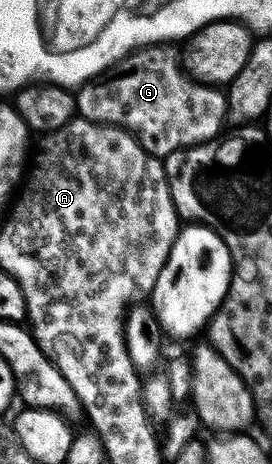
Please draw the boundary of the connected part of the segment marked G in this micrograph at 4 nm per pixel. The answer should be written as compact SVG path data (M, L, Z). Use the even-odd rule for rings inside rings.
M145 47L119 61L117 65L79 86L75 94L76 111L83 120L96 125L110 125L114 129L124 129L136 138L149 158L168 157L171 153L187 151L197 145L215 142L220 128L225 128L228 120L228 104L225 94L219 88L195 83L182 70L178 57L167 53L164 47Z

